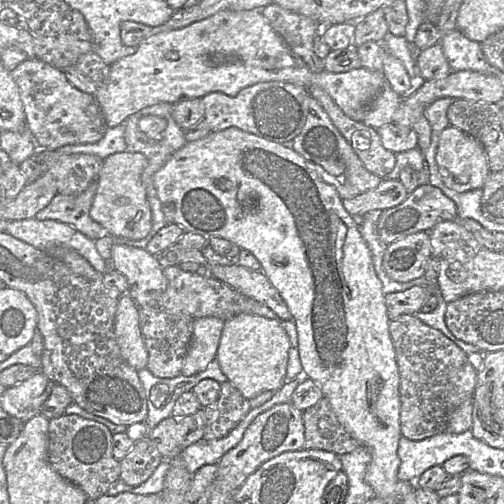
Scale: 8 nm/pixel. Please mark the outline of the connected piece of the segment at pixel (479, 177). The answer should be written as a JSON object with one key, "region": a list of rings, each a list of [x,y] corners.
{"region":[[[453,125],[441,133],[436,162],[444,184],[459,193],[482,189],[490,174],[487,154],[481,142]]]}

